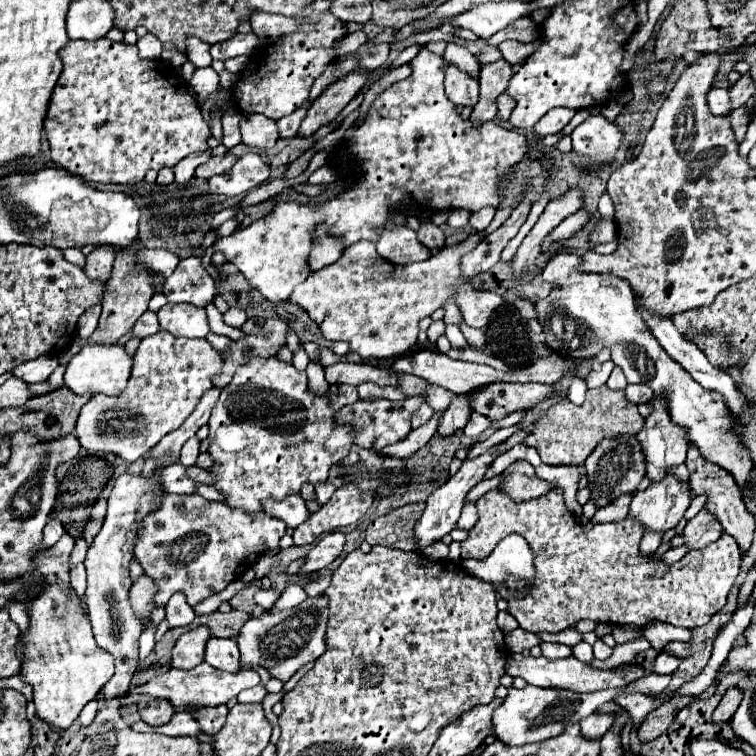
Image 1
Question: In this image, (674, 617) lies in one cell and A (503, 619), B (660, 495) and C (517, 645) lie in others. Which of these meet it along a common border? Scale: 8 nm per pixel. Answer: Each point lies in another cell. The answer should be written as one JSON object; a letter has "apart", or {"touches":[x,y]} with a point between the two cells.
{"A":{"touches":[514,618]},"B":{"touches":[637,521]},"C":{"touches":[527,630]}}

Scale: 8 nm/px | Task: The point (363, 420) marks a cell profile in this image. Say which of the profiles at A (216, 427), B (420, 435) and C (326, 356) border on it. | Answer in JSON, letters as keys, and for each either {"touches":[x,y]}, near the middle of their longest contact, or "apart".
{"A":{"touches":[350,424]},"B":{"touches":[396,442]},"C":"apart"}

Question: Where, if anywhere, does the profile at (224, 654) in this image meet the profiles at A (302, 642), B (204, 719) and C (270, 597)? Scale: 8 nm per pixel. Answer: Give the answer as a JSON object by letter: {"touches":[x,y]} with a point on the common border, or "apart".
{"A":{"touches":[240,653]},"B":"apart","C":"apart"}

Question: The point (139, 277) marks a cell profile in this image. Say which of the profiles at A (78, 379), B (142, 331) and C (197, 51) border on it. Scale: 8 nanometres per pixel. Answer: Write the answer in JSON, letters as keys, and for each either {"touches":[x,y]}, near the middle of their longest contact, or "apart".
{"A":{"touches":[101,343]},"B":{"touches":[138,318]},"C":"apart"}

